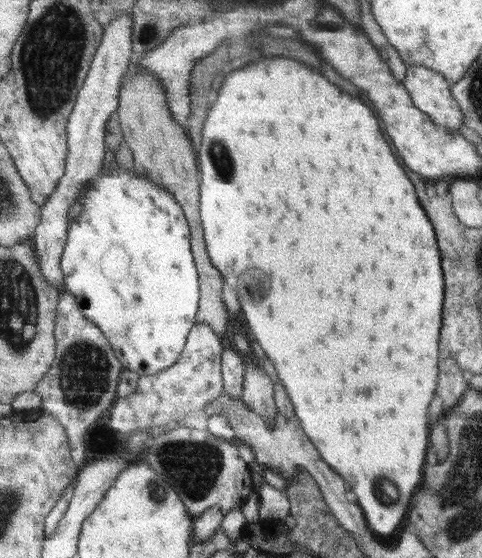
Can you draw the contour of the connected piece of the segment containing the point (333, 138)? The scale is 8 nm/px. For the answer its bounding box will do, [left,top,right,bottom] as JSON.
[196,58,444,542]

